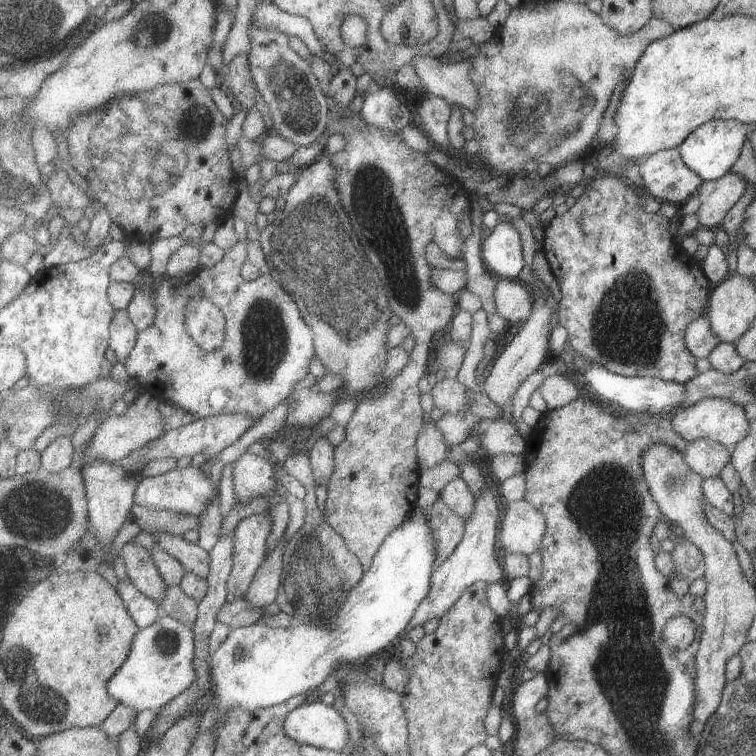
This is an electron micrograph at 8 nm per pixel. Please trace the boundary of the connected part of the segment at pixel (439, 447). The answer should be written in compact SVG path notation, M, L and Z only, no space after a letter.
M437 421L423 422L418 439L418 458L420 470L427 470L439 466L447 460L451 446L447 445L446 437L441 428L437 428Z

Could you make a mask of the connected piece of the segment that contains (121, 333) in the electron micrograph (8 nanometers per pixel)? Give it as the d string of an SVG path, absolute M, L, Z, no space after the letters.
M127 309L117 310L111 329L110 349L115 353L119 362L127 362L140 334Z

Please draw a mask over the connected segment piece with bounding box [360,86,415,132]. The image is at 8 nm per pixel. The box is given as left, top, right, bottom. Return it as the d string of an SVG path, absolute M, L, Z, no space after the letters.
M381 86L381 90L370 92L369 97L364 100L360 114L369 126L379 126L391 132L405 130L407 126L415 124L411 121L413 116L402 112L393 88L388 87Z

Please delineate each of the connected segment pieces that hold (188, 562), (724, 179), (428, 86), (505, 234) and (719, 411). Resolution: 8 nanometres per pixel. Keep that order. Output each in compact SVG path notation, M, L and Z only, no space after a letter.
M150 532L155 541L176 560L179 560L188 572L197 574L199 578L210 576L210 552L197 546L196 543L187 542L183 536L173 536L167 532Z
M725 172L718 180L703 181L695 194L701 203L695 212L699 228L715 231L727 210L741 198L747 186L741 176L731 172Z
M415 56L412 65L428 93L445 98L451 105L460 105L469 111L481 104L479 88L471 80L469 60L448 64L433 56Z
M503 215L497 228L483 242L483 260L487 269L502 279L516 279L525 266L519 233L509 220L509 216Z
M705 398L689 407L677 409L670 422L673 432L679 434L685 443L697 438L709 438L726 449L731 449L749 434L749 420L745 417L743 406L737 406L727 398Z

